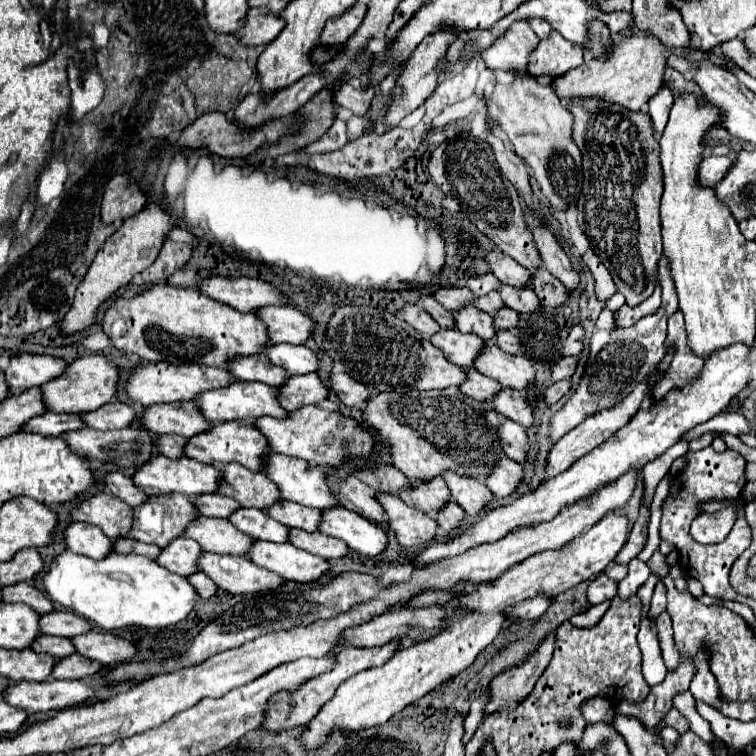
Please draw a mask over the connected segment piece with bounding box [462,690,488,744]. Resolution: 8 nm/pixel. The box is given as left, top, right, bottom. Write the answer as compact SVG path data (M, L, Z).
M486 690L478 700L472 702L472 708L470 708L470 712L468 712L466 720L464 720L462 744L466 744L468 738L472 738L472 734L474 734L476 728L478 728L478 724L482 722L482 718L484 718L484 702L488 702L488 690Z

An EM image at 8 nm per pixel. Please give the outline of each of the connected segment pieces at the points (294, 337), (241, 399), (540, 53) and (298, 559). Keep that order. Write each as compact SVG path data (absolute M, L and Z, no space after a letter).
M268 306L260 310L258 318L266 322L274 344L304 344L314 332L312 318L294 306Z
M236 382L236 386L226 386L224 390L210 390L208 394L200 394L196 402L204 410L204 416L210 420L210 424L220 424L230 420L256 420L260 416L272 416L272 418L288 416L288 412L278 402L278 390L272 386L264 386L260 382Z
M552 30L546 40L540 40L528 58L528 74L558 78L568 70L580 66L584 60L584 50L574 42L562 38L560 32Z
M256 540L256 546L252 546L248 560L298 584L314 584L330 572L330 564L324 558L312 556L310 552L300 550L290 542L272 544Z

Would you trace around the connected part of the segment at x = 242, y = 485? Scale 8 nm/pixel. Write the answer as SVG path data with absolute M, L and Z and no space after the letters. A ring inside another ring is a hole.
M226 466L224 486L220 486L222 496L230 496L244 508L268 510L272 504L282 500L278 486L264 474L252 474L242 466Z

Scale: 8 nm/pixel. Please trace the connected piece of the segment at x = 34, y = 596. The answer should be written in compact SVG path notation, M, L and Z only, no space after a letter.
M26 582L2 588L2 598L4 598L4 602L24 602L40 614L50 614L56 610L56 606L50 602L50 598L42 590L38 590L32 584L26 584Z

